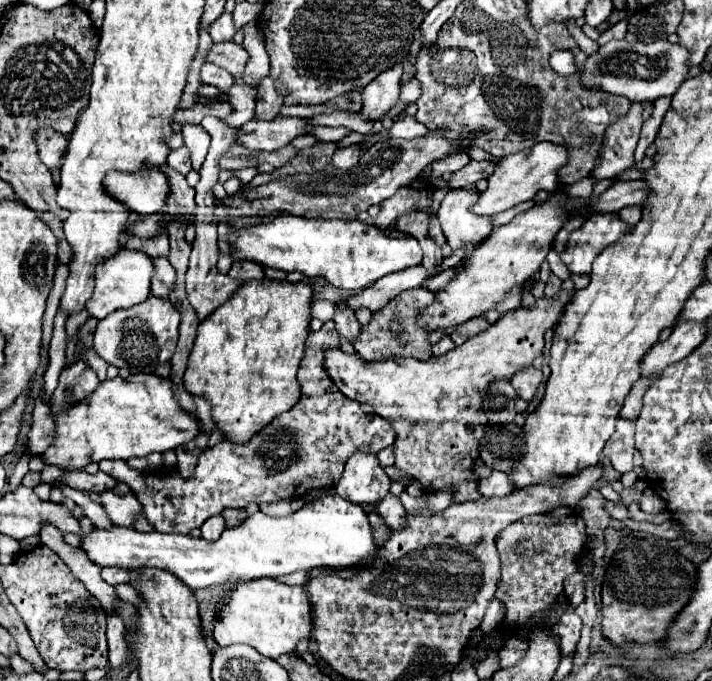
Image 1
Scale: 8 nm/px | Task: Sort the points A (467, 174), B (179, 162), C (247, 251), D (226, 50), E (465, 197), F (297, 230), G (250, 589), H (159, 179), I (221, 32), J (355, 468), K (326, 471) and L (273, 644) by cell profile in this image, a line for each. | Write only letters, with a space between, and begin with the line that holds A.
A
B
C F
D
E
G L
H
I
J
K

